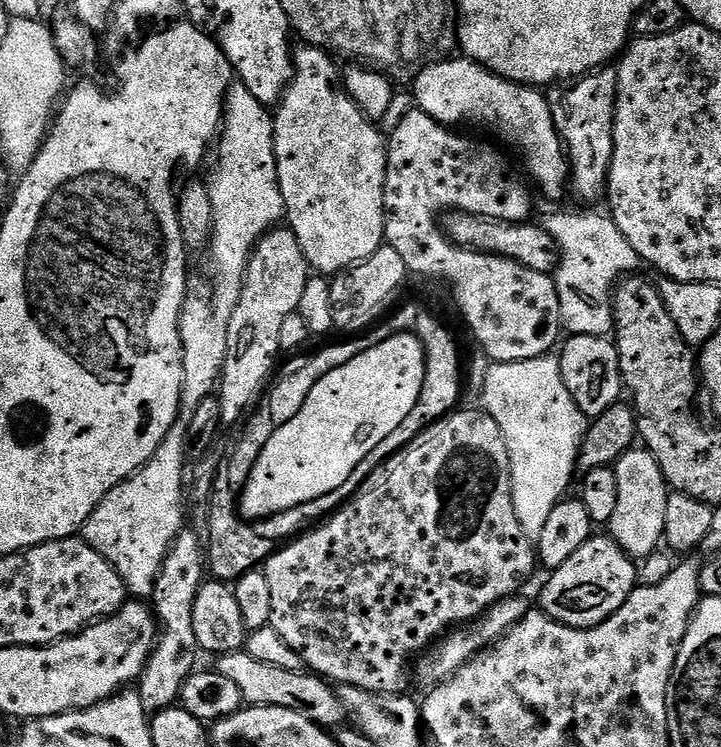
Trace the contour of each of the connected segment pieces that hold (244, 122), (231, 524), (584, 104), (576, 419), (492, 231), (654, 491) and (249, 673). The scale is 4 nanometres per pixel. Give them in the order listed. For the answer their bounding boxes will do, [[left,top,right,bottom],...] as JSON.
[[82,83,286,598],[206,456,276,582],[548,66,618,206],[482,354,586,542],[442,210,560,273],[606,446,670,562],[215,650,346,730]]

